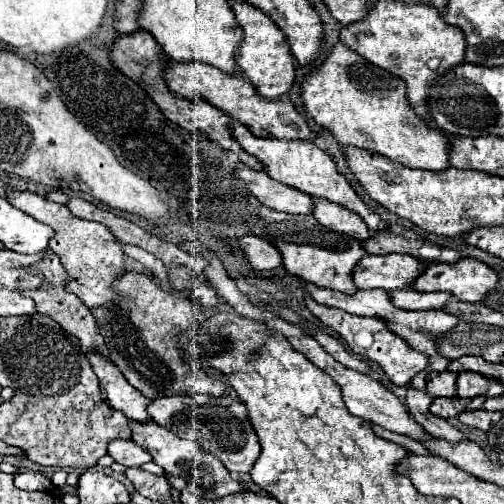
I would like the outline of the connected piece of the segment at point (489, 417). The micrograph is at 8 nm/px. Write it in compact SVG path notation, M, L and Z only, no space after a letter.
M474 410L474 412L464 412L458 416L458 420L466 426L478 428L482 432L488 432L498 420L500 420L500 412L486 412L486 410Z

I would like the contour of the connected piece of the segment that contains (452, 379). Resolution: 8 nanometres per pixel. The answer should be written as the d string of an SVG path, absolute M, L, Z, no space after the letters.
M430 372L426 376L426 394L432 398L450 398L456 394L456 376L452 372Z

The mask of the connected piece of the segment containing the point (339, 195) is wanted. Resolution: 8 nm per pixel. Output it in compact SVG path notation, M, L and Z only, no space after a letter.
M232 118L232 134L234 138L240 142L240 146L256 156L262 164L264 164L264 170L268 176L272 176L272 180L276 182L282 182L286 186L292 186L312 198L324 198L324 200L330 200L334 204L340 204L352 212L356 212L366 224L370 230L384 230L388 224L382 222L378 218L378 214L374 214L366 202L362 202L358 198L358 194L352 190L352 186L348 184L348 180L338 174L332 158L322 152L314 142L308 142L308 140L272 140L272 138L256 138L248 128L244 128L240 122L236 122Z

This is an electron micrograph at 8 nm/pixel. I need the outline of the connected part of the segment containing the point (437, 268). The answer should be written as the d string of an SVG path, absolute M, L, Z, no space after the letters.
M460 258L458 262L426 264L424 272L412 284L412 290L420 290L420 292L440 290L440 292L448 292L464 302L480 302L490 292L490 288L494 288L496 284L498 284L498 276L490 266L486 266L484 262L474 260L474 258Z

